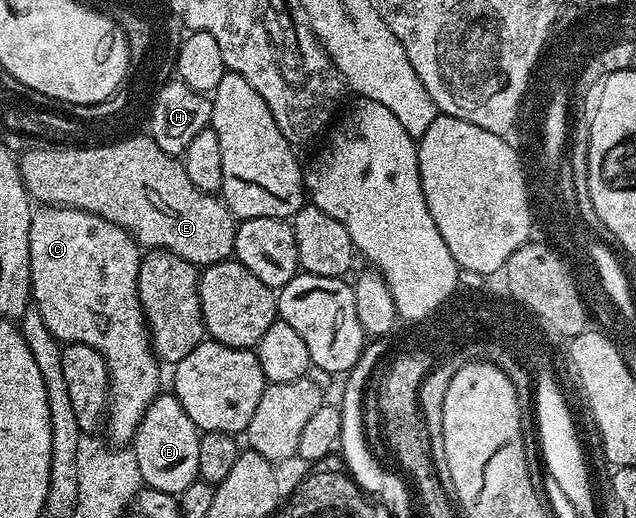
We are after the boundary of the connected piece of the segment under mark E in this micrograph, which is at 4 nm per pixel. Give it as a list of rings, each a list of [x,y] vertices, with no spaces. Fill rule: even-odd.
[[[155,141],[92,149],[39,148],[24,148],[17,157],[27,196],[36,202],[89,211],[130,233],[144,250],[167,249],[196,267],[221,263],[234,254],[235,214],[216,194],[193,187],[182,160],[161,151]]]

